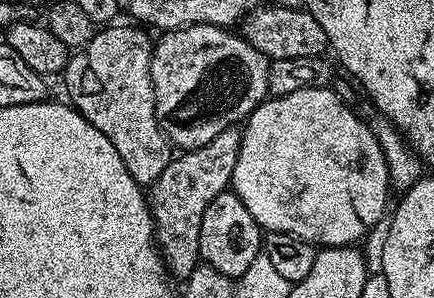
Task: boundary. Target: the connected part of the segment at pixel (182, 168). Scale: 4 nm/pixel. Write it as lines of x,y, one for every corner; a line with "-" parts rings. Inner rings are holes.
230,128
219,132
215,140
203,144
197,150
178,153
163,168
163,172
148,187
147,201
153,217
153,232
157,249
168,273
174,279
184,280
199,264
199,224
203,224
203,212
207,212
207,204
215,200
215,196
226,193
230,189
229,181
233,173
238,173
241,161
241,130

